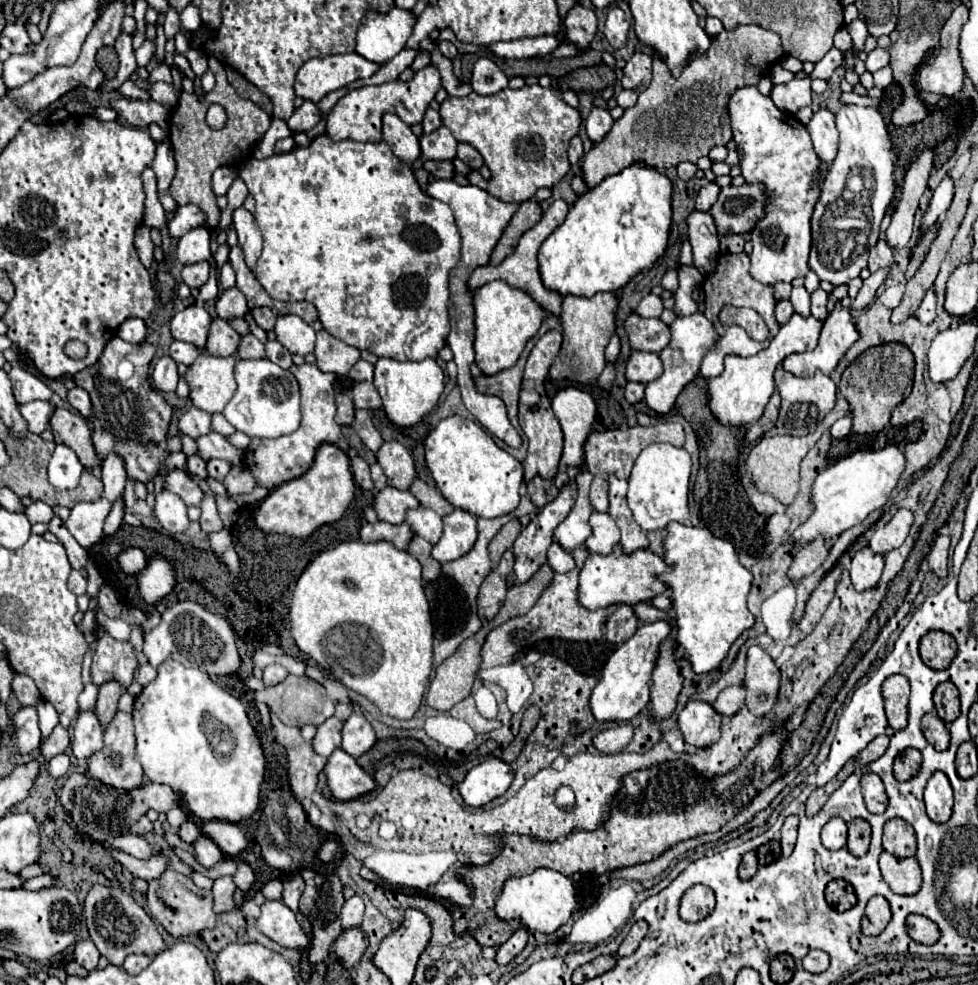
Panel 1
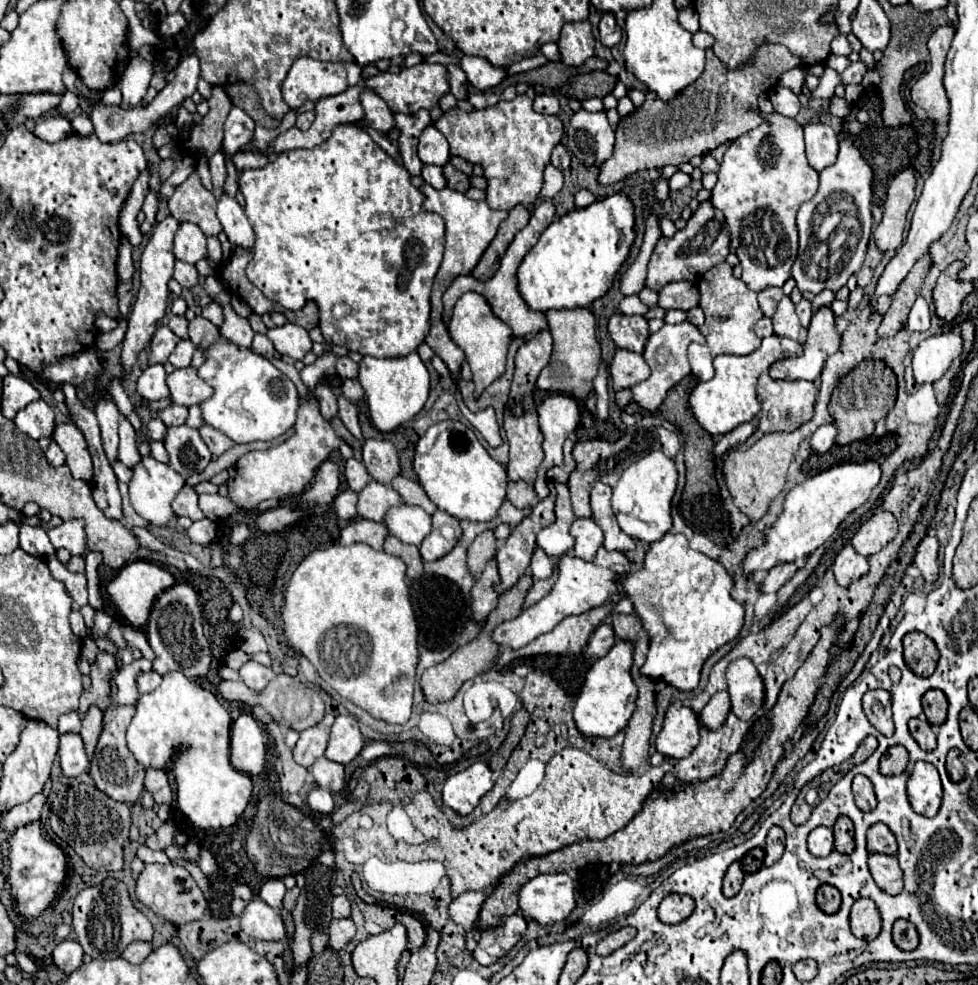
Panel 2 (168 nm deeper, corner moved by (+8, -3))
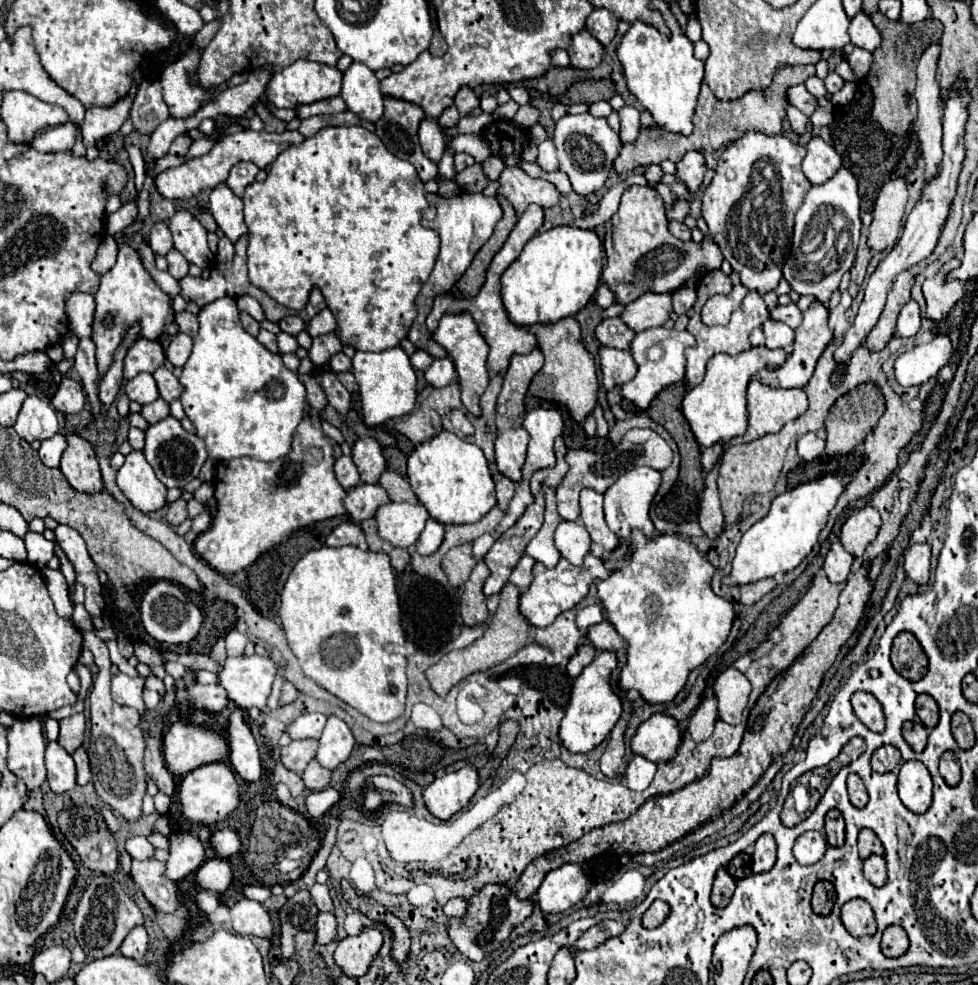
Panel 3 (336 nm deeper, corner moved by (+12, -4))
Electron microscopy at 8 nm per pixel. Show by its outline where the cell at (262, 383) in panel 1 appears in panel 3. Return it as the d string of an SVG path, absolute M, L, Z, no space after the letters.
M220 298L206 304L198 312L200 330L194 336L194 350L182 368L180 384L184 392L180 402L186 416L196 426L196 434L206 442L208 456L212 460L232 460L240 456L250 456L256 460L276 460L292 450L292 438L298 424L304 418L306 408L306 388L298 374L288 370L280 354L266 350L254 336L250 336L240 324L240 310L234 298Z

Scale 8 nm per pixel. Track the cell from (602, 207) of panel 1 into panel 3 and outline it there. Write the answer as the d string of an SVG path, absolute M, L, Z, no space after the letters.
M558 226L548 232L536 234L528 240L522 254L506 268L500 276L502 282L502 300L510 322L516 326L532 326L532 324L554 324L562 318L576 316L592 298L598 288L600 274L604 264L602 240L592 230L578 230L574 226Z

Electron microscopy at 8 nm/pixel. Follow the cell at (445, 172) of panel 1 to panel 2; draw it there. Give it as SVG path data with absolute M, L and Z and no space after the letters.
M446 163L442 167L442 173L446 177L446 185L448 189L454 189L454 191L466 191L470 187L470 181L468 181L468 175L464 175L462 171L454 169L450 163Z

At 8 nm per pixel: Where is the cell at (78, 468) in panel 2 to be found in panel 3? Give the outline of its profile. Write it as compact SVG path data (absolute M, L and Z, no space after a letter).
M68 434L66 440L68 448L62 454L60 470L70 486L89 494L103 491L104 482L92 444L78 434Z

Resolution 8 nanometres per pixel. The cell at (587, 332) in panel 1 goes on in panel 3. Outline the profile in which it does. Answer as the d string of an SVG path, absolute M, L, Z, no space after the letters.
M562 318L556 324L532 324L528 328L538 340L538 348L544 354L542 370L532 378L530 394L542 400L550 400L562 404L576 422L582 422L588 414L592 414L596 406L598 378L596 364L592 354L580 342L580 326L574 318Z

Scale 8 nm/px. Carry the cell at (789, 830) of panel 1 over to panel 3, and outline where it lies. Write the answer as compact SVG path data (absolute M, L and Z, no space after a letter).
M762 834L754 842L754 856L752 856L752 872L768 872L776 862L776 842L770 834Z

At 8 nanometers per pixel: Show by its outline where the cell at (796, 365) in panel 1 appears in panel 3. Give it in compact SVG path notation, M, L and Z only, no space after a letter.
M812 302L810 308L804 312L804 320L802 324L794 330L796 338L794 338L794 350L788 354L784 366L776 368L776 370L764 370L760 372L760 382L770 386L770 388L804 388L816 368L816 362L820 358L820 354L826 350L826 346L832 342L832 330L828 326L828 308L822 302Z

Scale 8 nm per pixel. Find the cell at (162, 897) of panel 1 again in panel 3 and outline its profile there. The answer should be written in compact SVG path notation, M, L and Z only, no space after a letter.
M148 858L148 860L132 860L132 870L130 870L132 880L136 886L144 892L146 900L162 912L172 914L180 902L176 894L176 884L164 876L164 864Z

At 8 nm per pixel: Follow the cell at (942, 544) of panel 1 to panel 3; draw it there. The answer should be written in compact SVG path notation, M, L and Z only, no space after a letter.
M912 544L904 554L904 572L916 584L926 584L930 576L930 546Z

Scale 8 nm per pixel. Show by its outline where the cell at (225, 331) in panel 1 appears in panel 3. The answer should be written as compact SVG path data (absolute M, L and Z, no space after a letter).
M188 310L184 312L176 312L174 314L174 322L178 324L180 332L188 334L188 336L194 336L198 332L198 318L194 314L190 314Z

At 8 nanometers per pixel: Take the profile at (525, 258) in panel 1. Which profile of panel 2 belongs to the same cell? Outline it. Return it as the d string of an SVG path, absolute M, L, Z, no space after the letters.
M542 201L542 203L532 211L530 223L514 237L514 241L510 243L508 251L504 253L502 261L500 261L498 271L496 271L488 281L480 281L480 279L476 279L476 277L472 277L472 275L460 275L460 277L456 277L454 283L446 289L446 293L444 293L444 297L442 297L442 301L444 301L444 321L448 323L448 319L450 319L450 315L452 315L452 309L454 309L454 305L456 305L456 301L460 299L462 293L466 293L466 291L476 291L476 293L484 295L484 297L488 299L488 303L492 305L492 311L494 311L504 323L508 323L508 325L512 327L512 335L514 335L514 337L536 335L538 331L546 329L546 327L548 327L546 315L544 315L542 311L530 309L528 303L522 299L522 295L520 295L520 291L518 291L516 271L518 271L524 255L536 245L536 241L540 239L540 235L544 233L544 229L554 221L554 217L556 217L556 207L554 207L554 203L552 203L552 201Z

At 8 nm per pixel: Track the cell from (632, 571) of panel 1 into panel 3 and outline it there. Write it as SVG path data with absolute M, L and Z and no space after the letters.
M588 554L582 562L582 566L572 566L568 560L560 560L556 564L556 568L548 570L542 564L534 564L532 568L532 584L528 586L526 592L520 594L520 612L524 612L524 616L528 618L528 622L536 628L546 628L550 626L558 614L562 614L564 610L574 608L586 594L588 594L588 586L596 580L596 578L606 578L610 572L606 570L604 562L592 554Z

